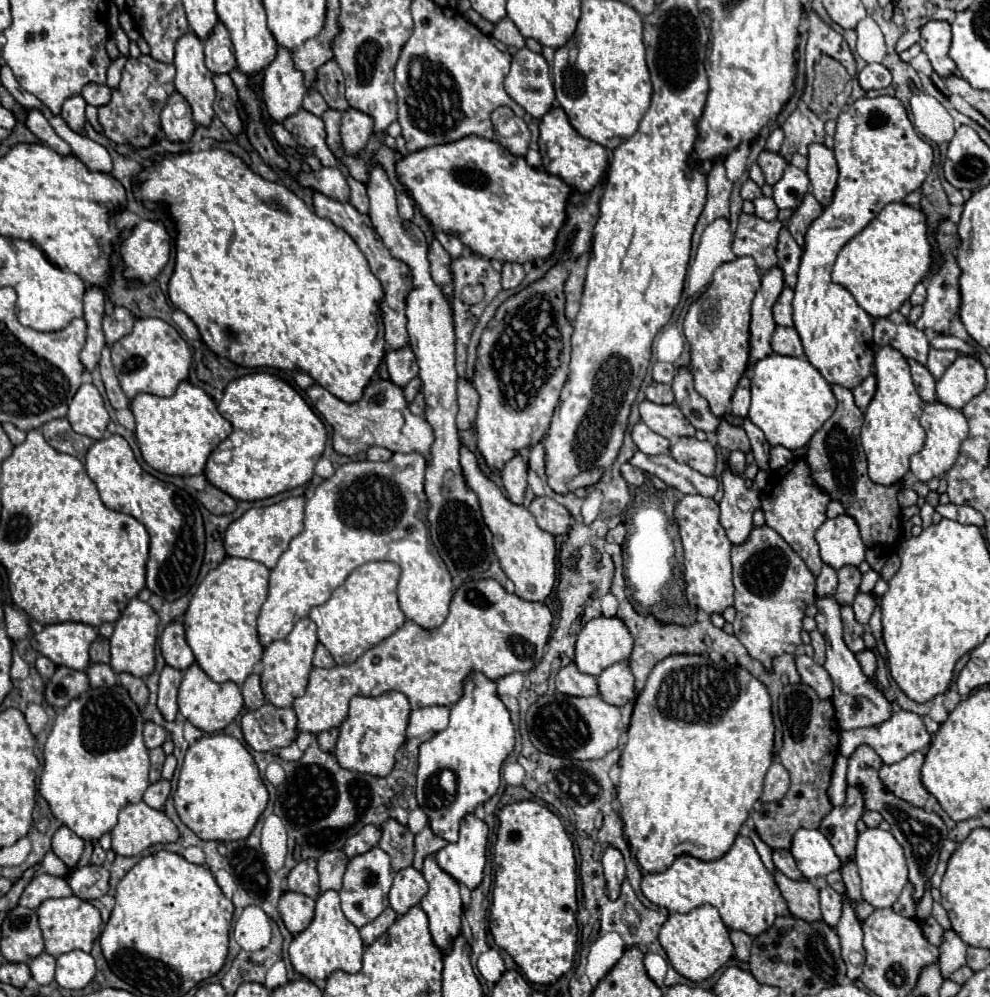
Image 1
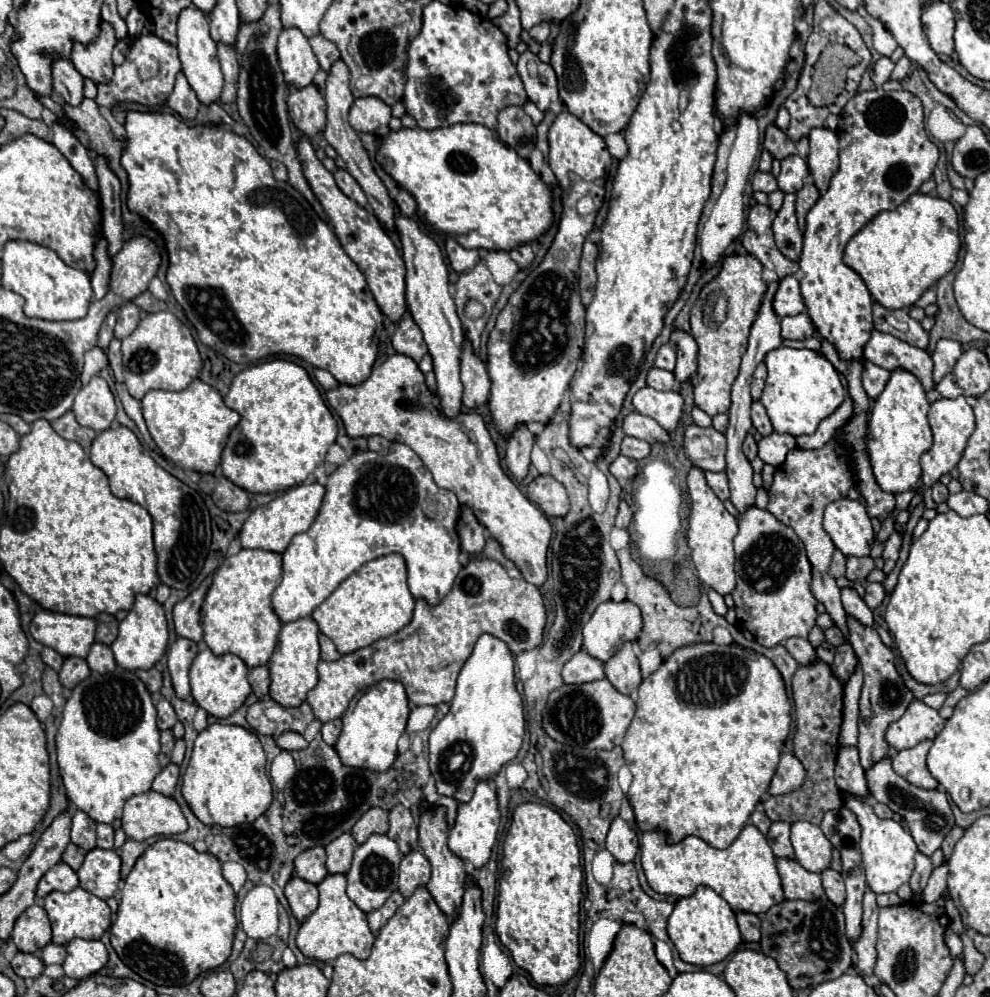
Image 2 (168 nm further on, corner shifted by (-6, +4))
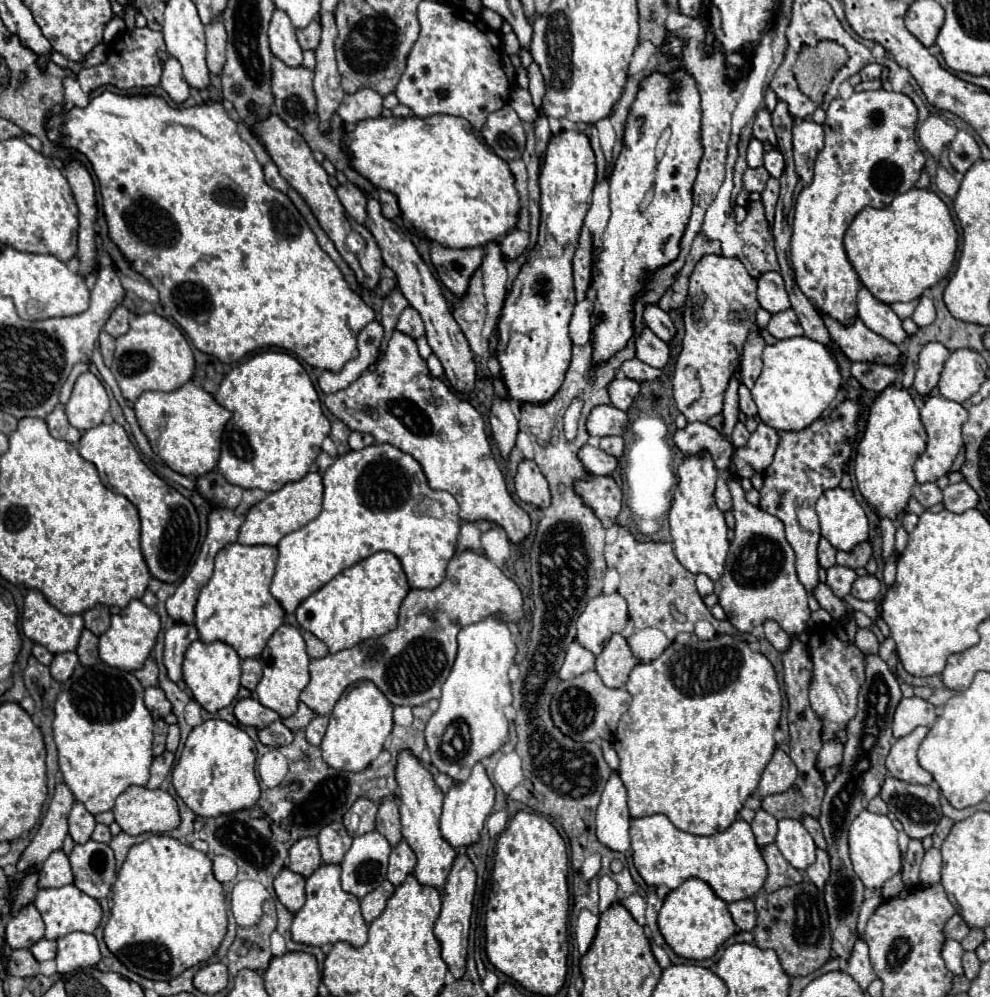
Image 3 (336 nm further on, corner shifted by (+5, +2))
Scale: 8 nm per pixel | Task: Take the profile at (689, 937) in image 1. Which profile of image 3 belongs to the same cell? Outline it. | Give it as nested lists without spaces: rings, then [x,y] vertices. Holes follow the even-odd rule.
[[[689,879],[675,891],[665,897],[665,903],[659,911],[659,931],[665,937],[665,943],[675,951],[675,955],[685,959],[709,959],[715,951],[737,931],[727,903],[721,901],[713,889],[701,879]]]

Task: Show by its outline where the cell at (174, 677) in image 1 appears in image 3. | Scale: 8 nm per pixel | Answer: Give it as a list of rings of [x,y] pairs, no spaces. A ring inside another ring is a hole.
[[[175,623],[165,631],[165,653],[163,653],[163,663],[167,667],[167,677],[173,683],[181,681],[181,663],[187,647],[197,641],[197,629],[193,625],[183,625]]]

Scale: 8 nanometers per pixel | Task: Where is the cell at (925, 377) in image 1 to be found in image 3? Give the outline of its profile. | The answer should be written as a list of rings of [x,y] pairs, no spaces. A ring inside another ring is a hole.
[[[823,317],[825,325],[833,337],[833,341],[839,345],[839,349],[851,359],[851,361],[875,361],[879,357],[879,363],[883,365],[899,365],[901,363],[901,349],[887,341],[885,337],[873,333],[867,329],[861,319],[857,319],[851,327],[841,327],[835,319]]]

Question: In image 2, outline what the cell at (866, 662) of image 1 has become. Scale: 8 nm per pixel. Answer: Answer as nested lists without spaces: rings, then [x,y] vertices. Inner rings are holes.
[[[848,615],[848,639],[862,663],[862,669],[864,669],[864,685],[862,685],[862,695],[860,695],[860,721],[858,721],[858,727],[860,727],[858,753],[860,753],[860,763],[862,763],[864,771],[868,771],[878,761],[890,757],[888,751],[892,747],[886,743],[886,729],[890,723],[898,721],[904,715],[904,711],[910,705],[910,701],[914,699],[914,695],[910,693],[910,689],[904,685],[902,677],[898,675],[896,665],[894,665],[894,655],[882,643],[882,639],[874,627],[866,627]]]

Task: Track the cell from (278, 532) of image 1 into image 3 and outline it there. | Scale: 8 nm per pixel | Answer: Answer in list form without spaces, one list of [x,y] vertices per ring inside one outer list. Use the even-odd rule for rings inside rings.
[[[307,473],[301,481],[287,483],[275,493],[269,493],[263,501],[253,505],[245,521],[239,529],[237,543],[241,545],[277,545],[287,533],[293,533],[301,527],[305,527],[309,521],[313,521],[321,511],[321,499],[323,499],[323,483],[319,473]]]

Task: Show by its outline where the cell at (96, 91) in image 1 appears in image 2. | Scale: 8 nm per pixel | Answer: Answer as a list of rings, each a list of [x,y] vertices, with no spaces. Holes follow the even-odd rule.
[[[100,21],[100,33],[96,41],[90,41],[88,45],[84,43],[74,43],[70,59],[74,67],[80,71],[82,77],[90,77],[96,83],[108,83],[112,79],[114,63],[110,59],[112,49],[116,45],[116,35],[114,27],[108,21]]]

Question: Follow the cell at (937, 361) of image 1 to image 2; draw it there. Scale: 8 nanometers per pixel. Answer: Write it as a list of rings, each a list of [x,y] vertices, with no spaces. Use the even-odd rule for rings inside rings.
[[[952,339],[938,341],[936,351],[932,353],[932,361],[934,361],[932,379],[934,379],[934,383],[938,383],[944,375],[948,375],[954,369],[960,355],[962,355],[962,347],[958,341],[952,341]]]

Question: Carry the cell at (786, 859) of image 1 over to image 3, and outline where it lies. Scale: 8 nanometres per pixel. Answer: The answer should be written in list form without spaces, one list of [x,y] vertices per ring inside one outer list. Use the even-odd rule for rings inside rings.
[[[759,809],[755,819],[753,819],[753,823],[751,823],[751,827],[753,827],[753,833],[755,833],[755,839],[757,839],[759,847],[775,843],[777,819],[773,819],[773,815],[769,815],[763,809]]]

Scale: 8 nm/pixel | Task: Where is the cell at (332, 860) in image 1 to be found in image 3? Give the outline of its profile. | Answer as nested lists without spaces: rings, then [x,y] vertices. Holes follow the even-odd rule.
[[[331,823],[329,827],[323,827],[317,835],[319,851],[323,863],[341,863],[345,851],[351,847],[351,837],[347,835],[343,823]]]

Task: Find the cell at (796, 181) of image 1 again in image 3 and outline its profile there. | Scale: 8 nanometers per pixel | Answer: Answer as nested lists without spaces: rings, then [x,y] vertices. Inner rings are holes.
[[[771,149],[769,153],[765,153],[765,169],[769,171],[771,177],[779,179],[783,175],[783,169],[785,169],[785,161],[783,161],[783,155],[777,151],[777,149]]]

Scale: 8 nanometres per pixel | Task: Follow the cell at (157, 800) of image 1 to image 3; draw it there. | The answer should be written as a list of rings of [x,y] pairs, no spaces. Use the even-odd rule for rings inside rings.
[[[165,751],[163,755],[159,755],[159,757],[155,757],[155,761],[153,761],[153,765],[151,765],[151,779],[149,779],[149,783],[145,785],[147,789],[159,789],[159,785],[165,781],[165,777],[169,775],[169,771],[171,771],[171,767],[173,767],[173,753],[169,753],[169,751]]]

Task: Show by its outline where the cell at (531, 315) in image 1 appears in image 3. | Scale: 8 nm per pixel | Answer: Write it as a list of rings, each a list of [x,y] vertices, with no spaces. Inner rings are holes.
[[[559,131],[551,135],[543,167],[539,175],[541,185],[541,227],[539,227],[539,239],[529,255],[527,263],[521,267],[517,279],[513,281],[497,325],[497,349],[495,357],[499,361],[499,375],[501,383],[505,387],[503,399],[513,399],[519,405],[531,403],[531,405],[545,405],[561,387],[565,371],[569,367],[571,359],[571,337],[569,337],[569,321],[575,309],[575,295],[573,295],[573,275],[571,275],[571,257],[577,247],[579,231],[585,219],[587,209],[591,207],[591,193],[595,187],[595,155],[591,149],[591,143],[585,133],[581,131]]]

